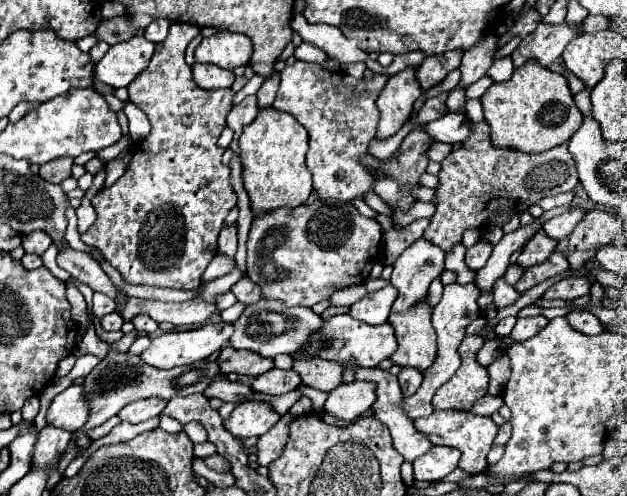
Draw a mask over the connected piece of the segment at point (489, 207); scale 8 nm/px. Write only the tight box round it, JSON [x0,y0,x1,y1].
[424,121,576,253]

